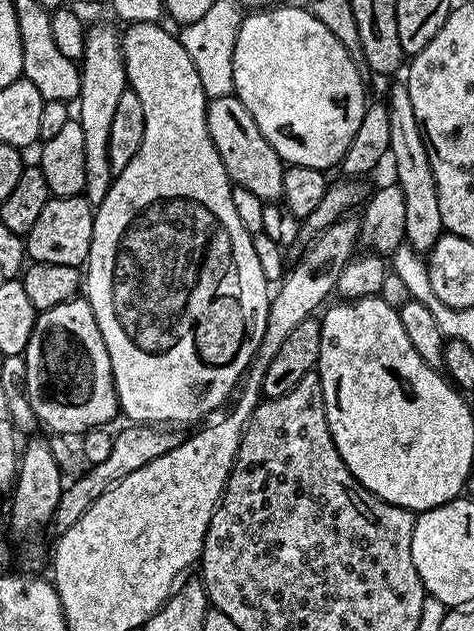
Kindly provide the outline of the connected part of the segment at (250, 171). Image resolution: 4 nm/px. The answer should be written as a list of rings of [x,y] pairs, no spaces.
[[[234,95],[210,98],[207,103],[207,126],[221,155],[221,163],[232,182],[253,191],[253,195],[257,195],[264,203],[278,202],[283,195],[281,179],[285,163],[277,155],[277,151],[273,151],[265,135],[261,135],[253,115],[249,115],[239,98]]]

